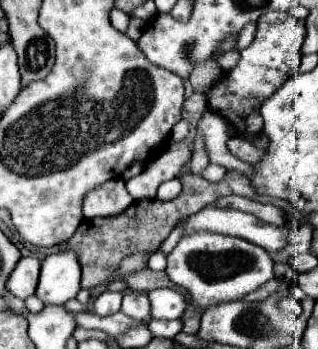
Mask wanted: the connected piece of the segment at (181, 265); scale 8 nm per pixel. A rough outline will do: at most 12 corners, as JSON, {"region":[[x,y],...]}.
{"region":[[211,231],[185,235],[167,275],[199,313],[275,277],[271,253]]}

